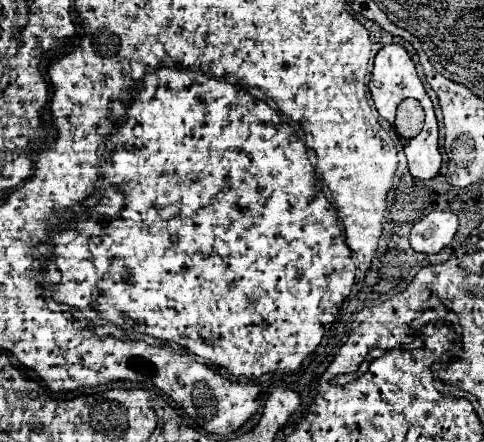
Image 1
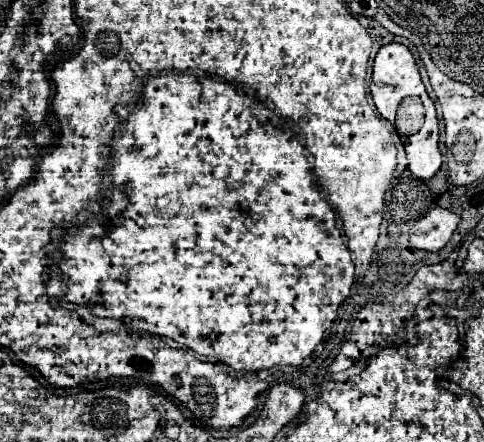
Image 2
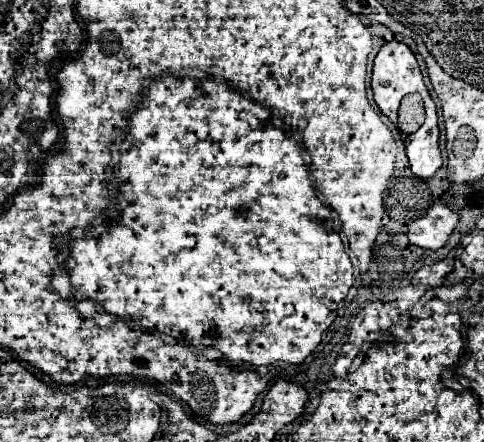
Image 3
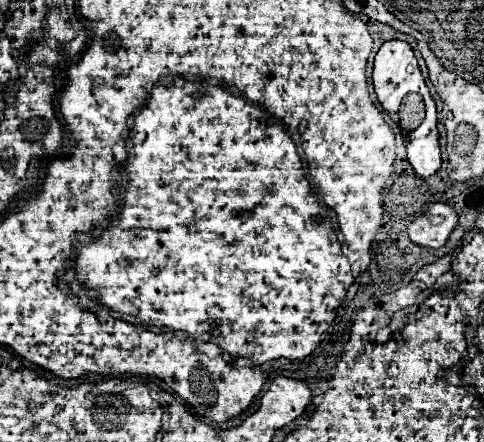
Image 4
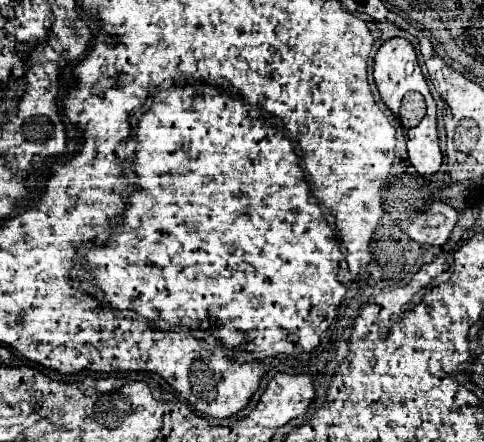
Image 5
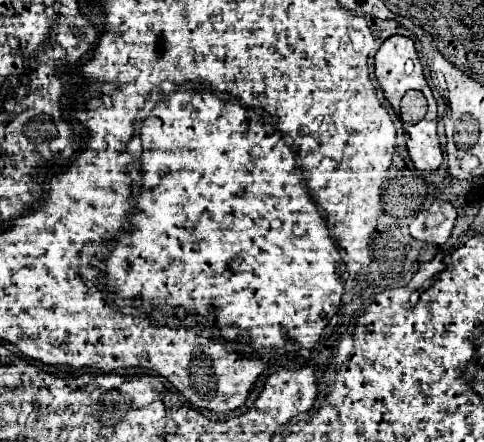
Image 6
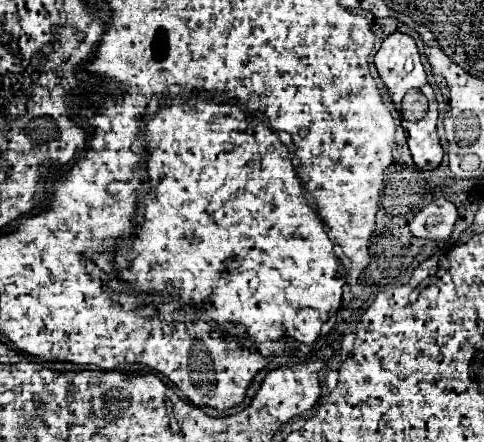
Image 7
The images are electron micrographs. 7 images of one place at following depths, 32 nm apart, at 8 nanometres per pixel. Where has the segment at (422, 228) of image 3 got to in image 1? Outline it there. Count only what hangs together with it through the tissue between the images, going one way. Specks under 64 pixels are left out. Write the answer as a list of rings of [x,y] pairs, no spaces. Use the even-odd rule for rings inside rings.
[[[432,210],[412,226],[410,244],[416,252],[436,254],[448,246],[456,234],[458,216],[446,210]]]

